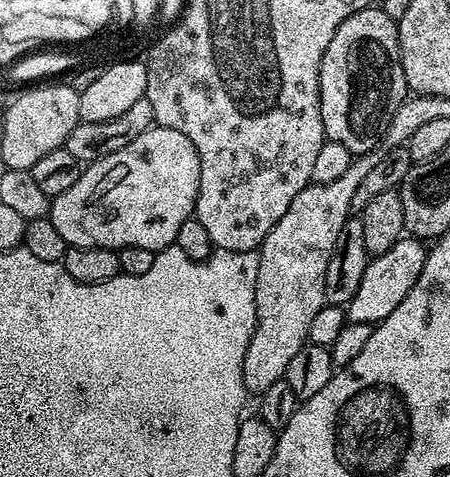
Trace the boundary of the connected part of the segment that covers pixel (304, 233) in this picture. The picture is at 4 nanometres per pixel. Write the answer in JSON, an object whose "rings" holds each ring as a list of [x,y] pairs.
{"rings":[[[375,152],[356,157],[349,164],[345,176],[340,179],[329,184],[316,182],[297,192],[293,204],[285,208],[285,216],[281,216],[281,220],[273,224],[269,236],[265,236],[257,251],[257,324],[243,361],[243,383],[248,395],[262,396],[272,384],[284,381],[293,356],[297,356],[297,352],[301,352],[301,348],[308,345],[309,323],[317,316],[317,312],[321,312],[321,308],[327,305],[325,272],[329,272],[329,260],[333,256],[333,248],[337,248],[337,236],[341,236],[341,228],[345,228],[352,213],[353,194],[357,192],[357,188],[361,188],[361,182],[365,180],[365,176],[369,176],[369,172],[373,172],[379,160],[380,155]]]}

